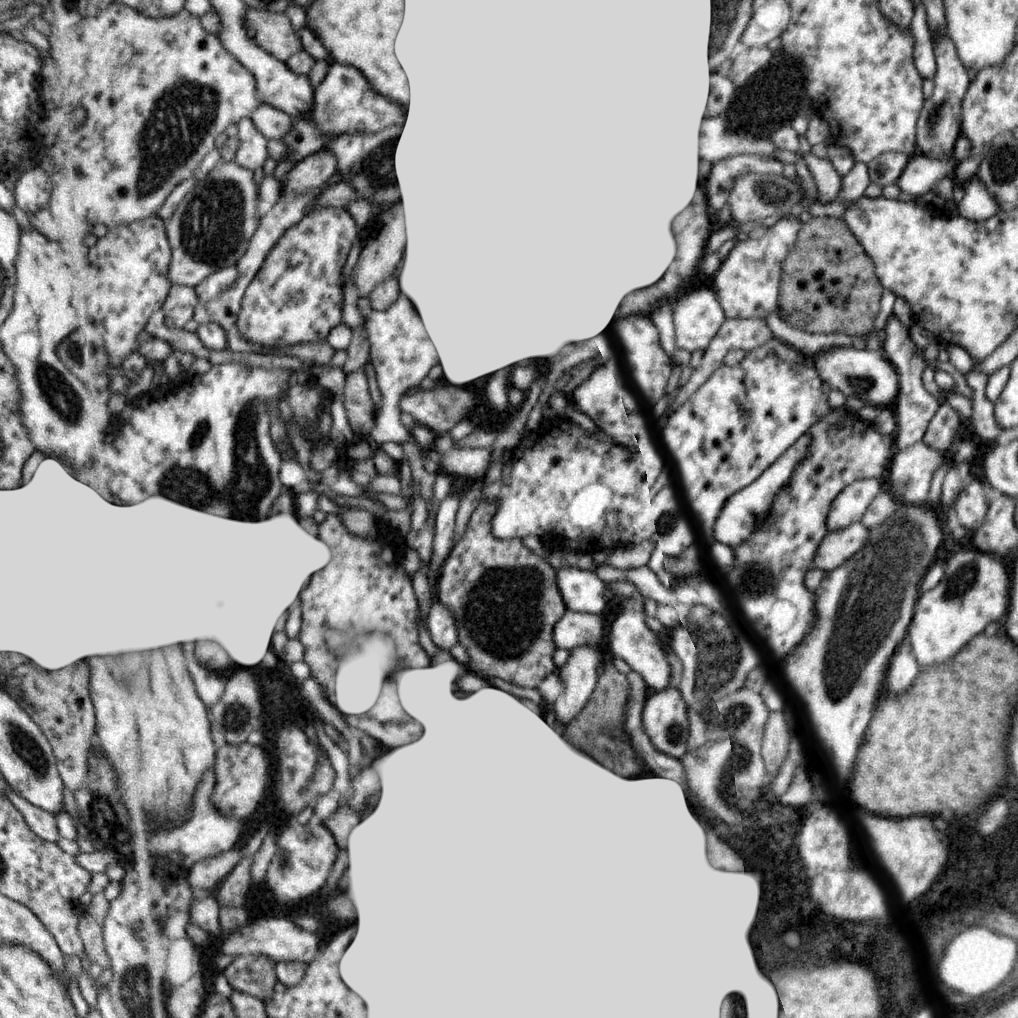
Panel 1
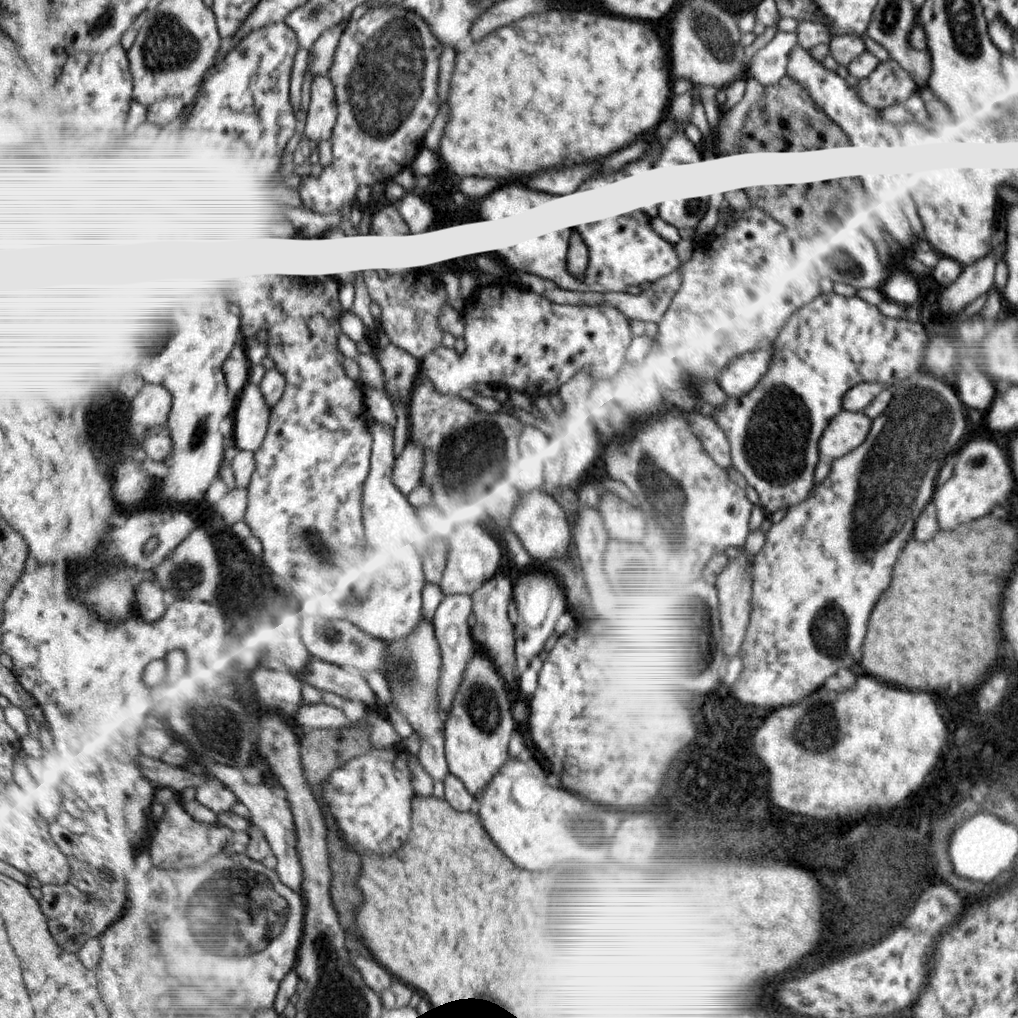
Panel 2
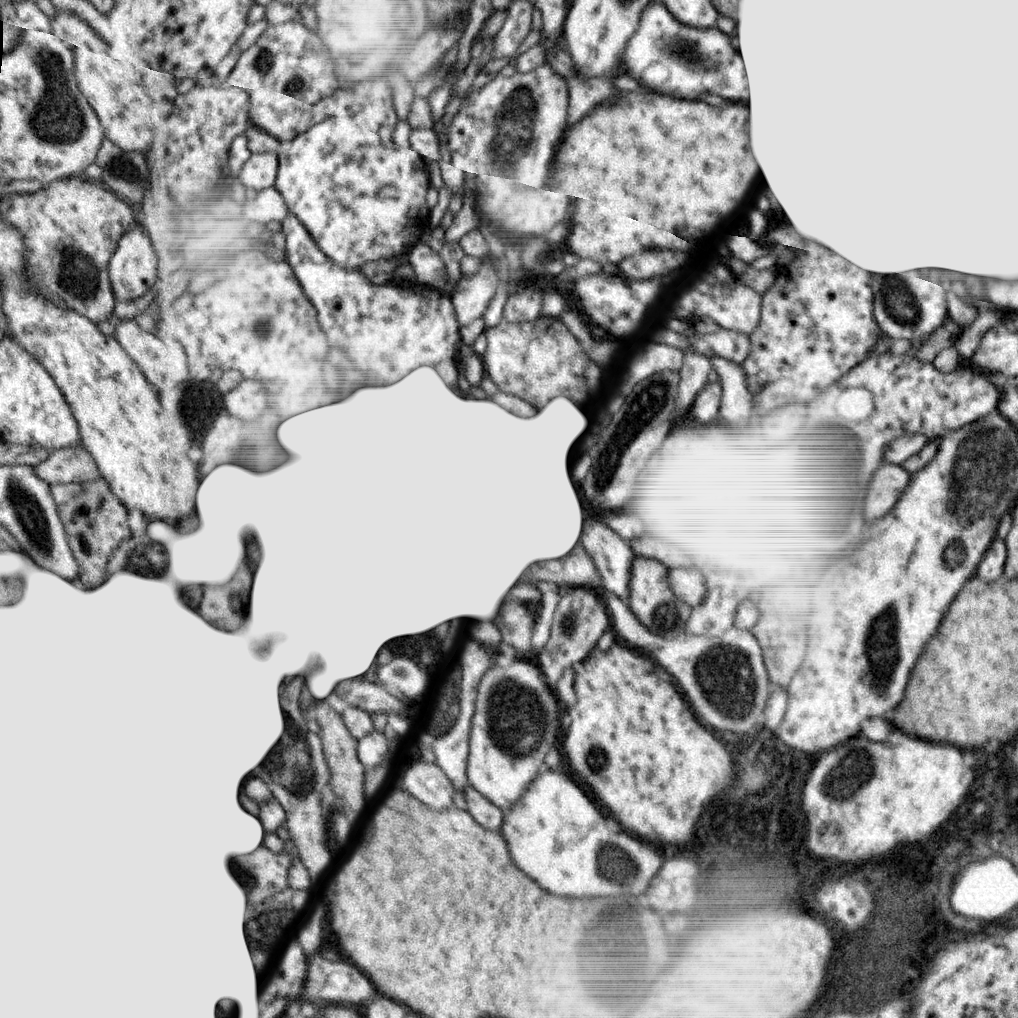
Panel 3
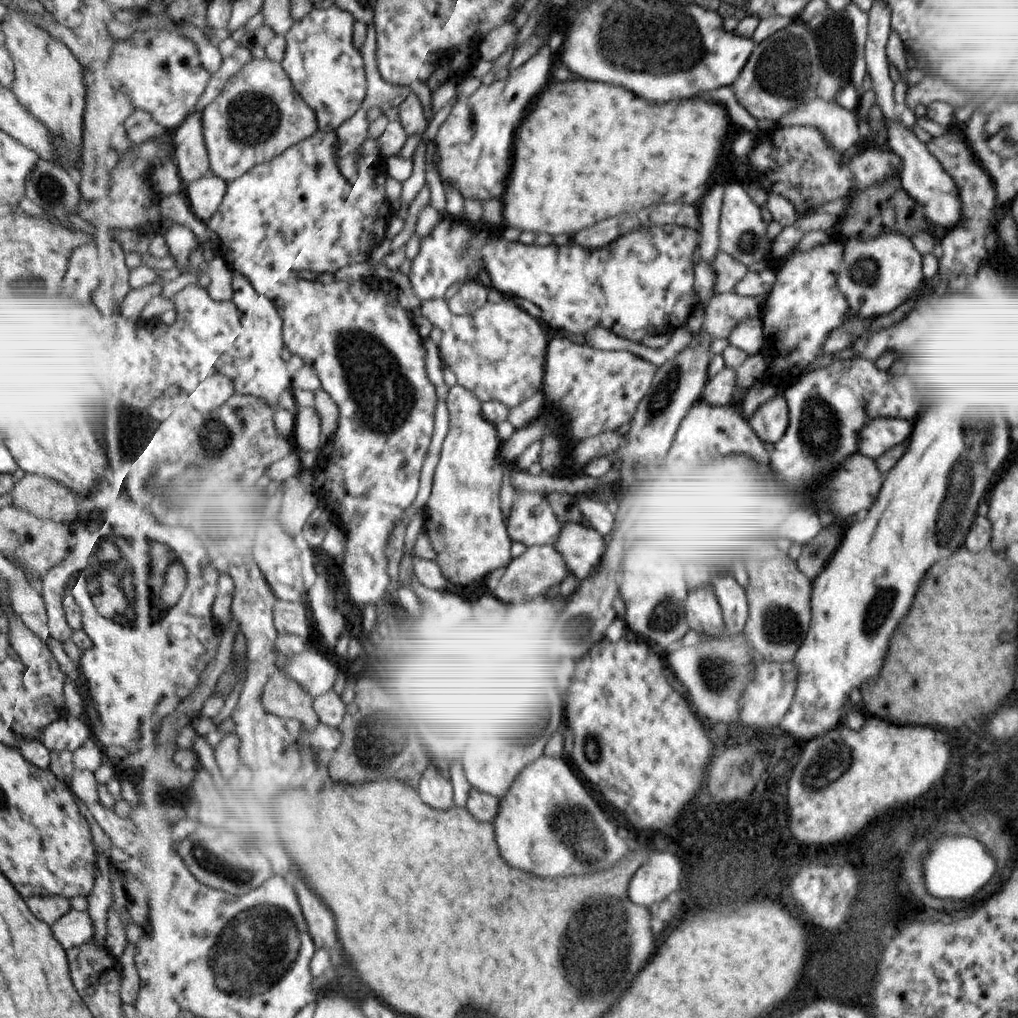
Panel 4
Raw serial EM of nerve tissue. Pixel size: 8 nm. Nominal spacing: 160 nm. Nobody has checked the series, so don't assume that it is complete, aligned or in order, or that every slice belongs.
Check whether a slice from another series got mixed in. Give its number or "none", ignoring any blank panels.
none

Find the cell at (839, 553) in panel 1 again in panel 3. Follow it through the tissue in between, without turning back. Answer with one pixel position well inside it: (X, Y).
(888, 479)

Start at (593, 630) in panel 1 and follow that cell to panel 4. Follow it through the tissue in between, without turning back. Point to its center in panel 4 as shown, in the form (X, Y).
(532, 522)

